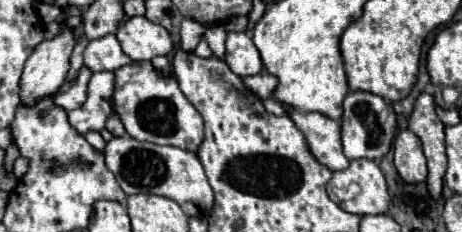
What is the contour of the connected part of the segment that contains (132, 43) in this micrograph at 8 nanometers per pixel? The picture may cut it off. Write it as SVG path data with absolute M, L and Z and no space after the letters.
M130 17L116 33L122 51L134 59L154 59L156 55L168 55L174 47L168 31L146 17Z

